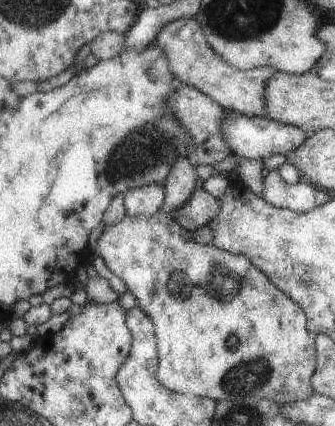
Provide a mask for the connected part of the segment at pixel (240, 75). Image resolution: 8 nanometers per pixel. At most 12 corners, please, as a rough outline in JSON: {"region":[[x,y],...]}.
{"region":[[193,17],[153,39],[175,80],[225,111],[265,117],[273,67],[240,71]]}

